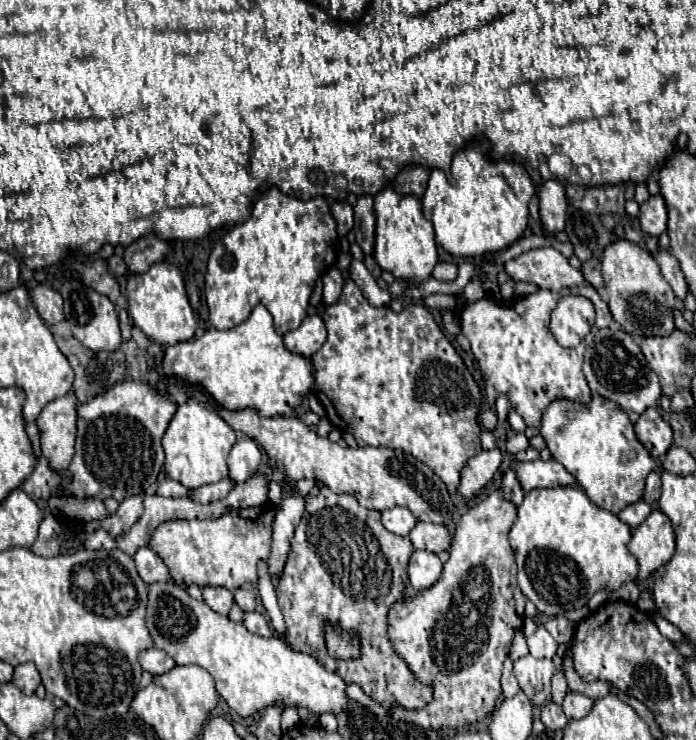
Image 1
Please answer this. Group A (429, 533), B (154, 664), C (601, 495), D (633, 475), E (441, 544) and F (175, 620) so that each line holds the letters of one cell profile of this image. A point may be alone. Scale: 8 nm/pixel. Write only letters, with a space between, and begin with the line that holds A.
A E
B
C D
F

